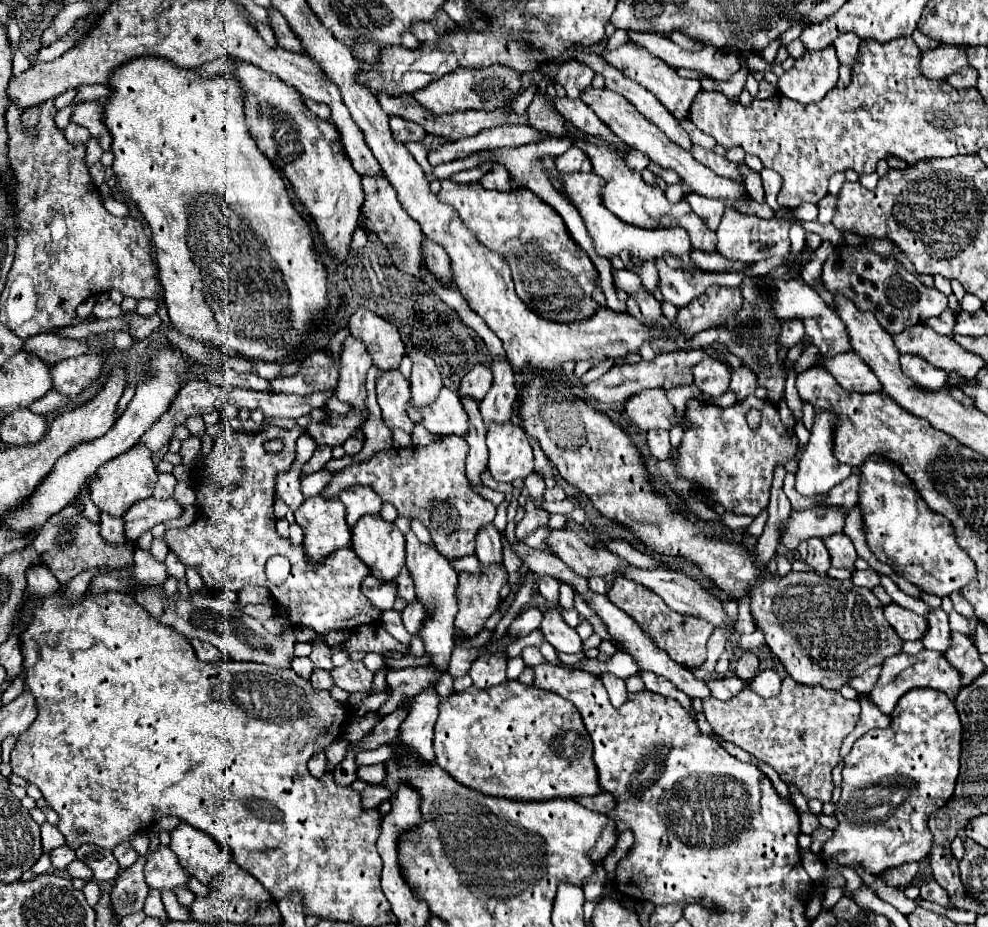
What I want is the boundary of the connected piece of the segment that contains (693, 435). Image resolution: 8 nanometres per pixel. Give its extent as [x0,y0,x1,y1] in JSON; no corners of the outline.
[672,395,798,515]

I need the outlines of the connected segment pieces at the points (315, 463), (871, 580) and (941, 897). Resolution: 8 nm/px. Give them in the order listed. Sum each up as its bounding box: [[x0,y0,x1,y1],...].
[[302,447,332,475],[852,569,880,589],[920,881,952,909]]

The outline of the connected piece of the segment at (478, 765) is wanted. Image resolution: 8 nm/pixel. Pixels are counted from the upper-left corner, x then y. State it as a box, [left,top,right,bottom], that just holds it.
[434,679,600,801]

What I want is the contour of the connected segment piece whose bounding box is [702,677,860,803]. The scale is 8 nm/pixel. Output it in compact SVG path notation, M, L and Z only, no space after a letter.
M790 677L784 679L782 693L774 699L762 699L749 685L744 688L730 701L704 699L702 711L712 729L758 761L770 765L784 783L794 785L806 799L828 803L834 789L832 769L840 761L842 739L860 719L860 703L844 699L838 691L828 691L820 685L798 685Z

